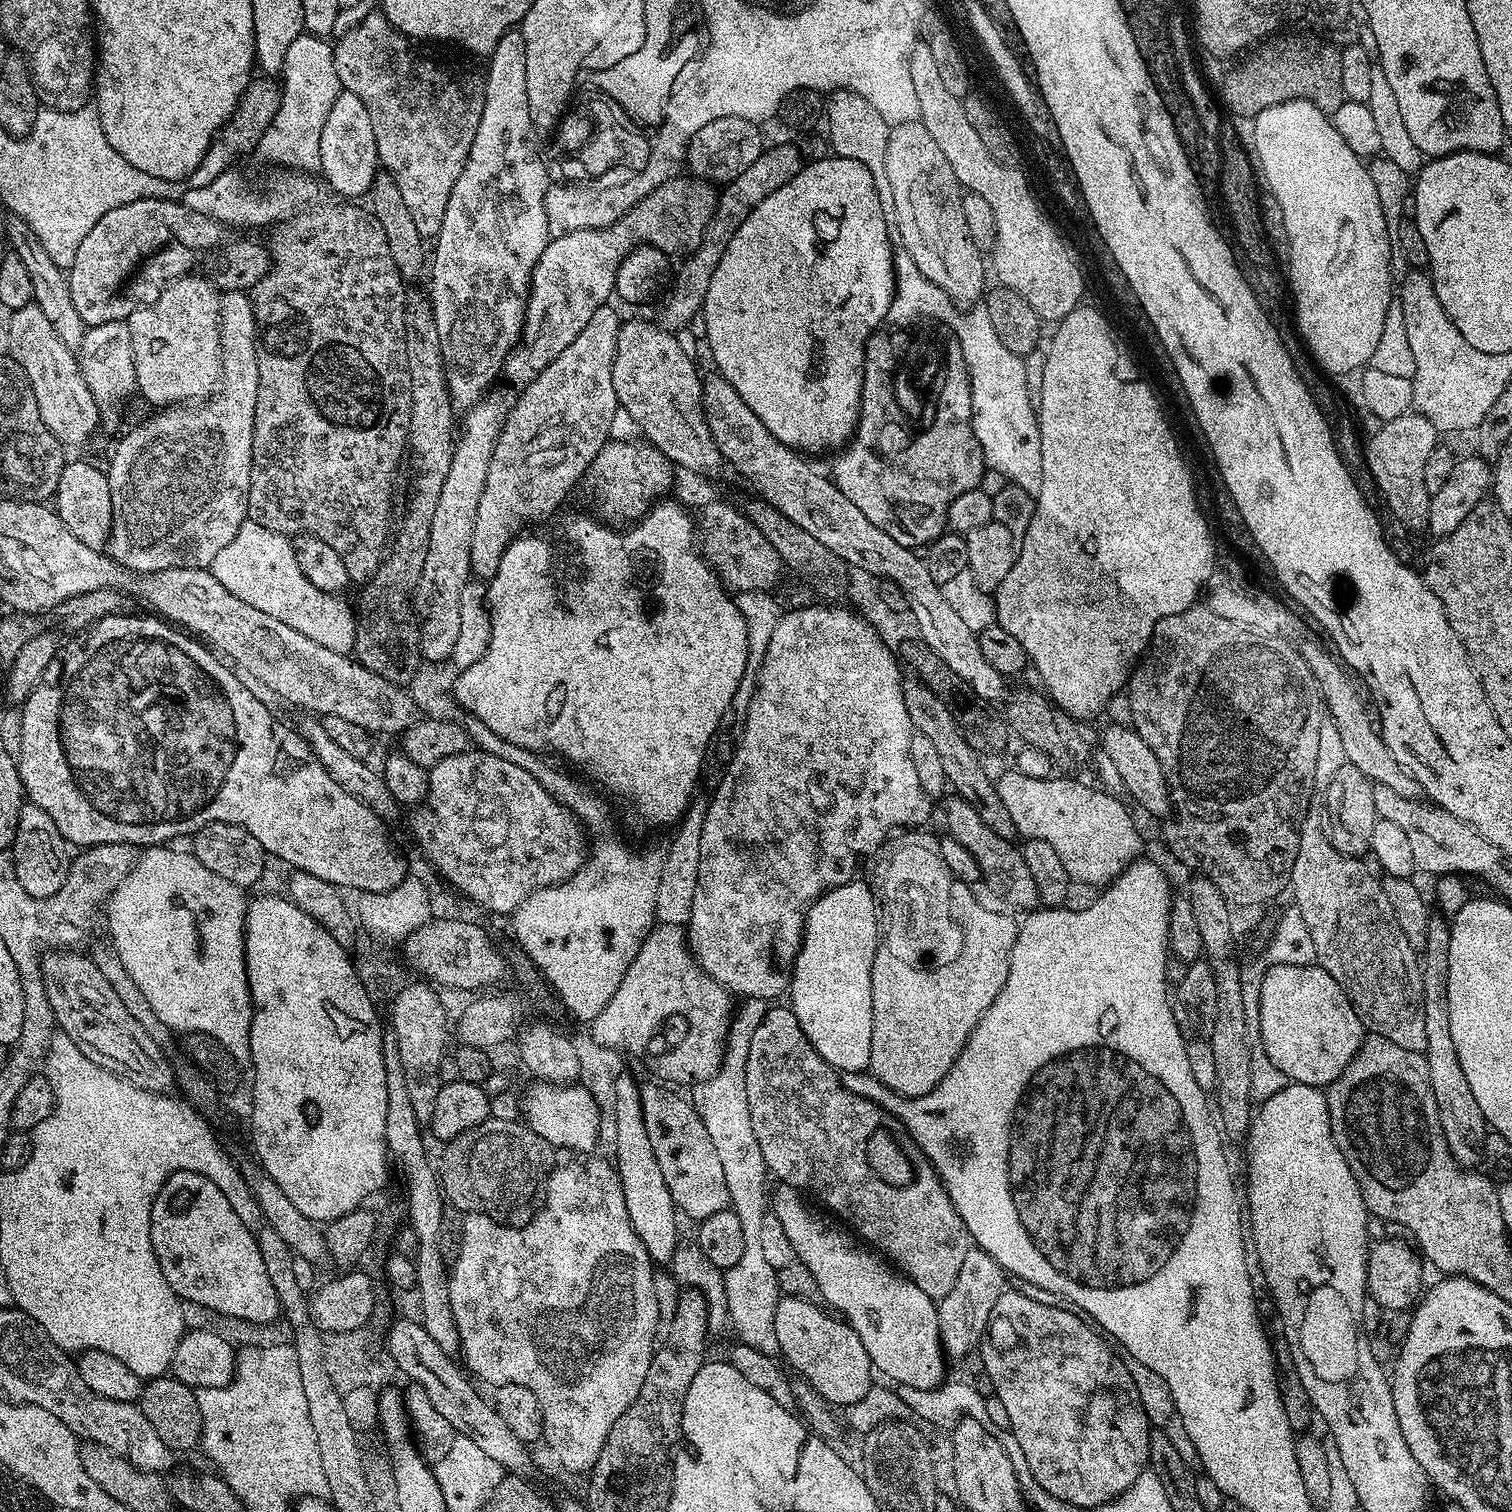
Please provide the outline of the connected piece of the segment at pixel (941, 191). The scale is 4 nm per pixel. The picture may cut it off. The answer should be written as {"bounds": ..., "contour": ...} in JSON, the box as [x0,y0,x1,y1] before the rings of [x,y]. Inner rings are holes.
{"bounds":[886,118,986,305],"contour":[[[918,118],[895,125],[889,131],[886,142],[886,178],[890,182],[890,191],[894,194],[890,212],[894,217],[895,231],[896,228],[900,231],[899,243],[909,252],[922,275],[931,284],[942,289],[953,305],[975,305],[986,292],[986,285],[984,286],[986,260],[978,250],[978,246],[970,242],[970,230],[966,230],[966,218],[962,214],[964,192],[958,178],[954,178],[950,162],[946,162],[942,150],[938,150],[938,144],[934,142],[934,138],[930,138],[930,130],[926,130],[926,126]]]}

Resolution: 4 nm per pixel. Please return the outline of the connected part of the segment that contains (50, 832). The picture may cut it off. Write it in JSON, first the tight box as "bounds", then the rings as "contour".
{"bounds":[10,802,73,898],"contour":[[[26,802],[20,811],[20,821],[16,837],[10,849],[12,855],[11,875],[20,883],[26,894],[34,894],[34,898],[50,898],[50,894],[58,894],[66,883],[68,871],[73,857],[68,856],[70,845],[64,835],[54,826],[50,814],[42,810],[42,806]]]}

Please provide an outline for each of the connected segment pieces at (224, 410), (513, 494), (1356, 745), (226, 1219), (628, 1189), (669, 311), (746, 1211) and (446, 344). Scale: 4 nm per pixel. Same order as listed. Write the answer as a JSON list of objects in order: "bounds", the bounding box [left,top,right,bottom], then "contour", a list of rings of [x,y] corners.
[{"bounds":[106,292,260,572],"contour":[[[248,292],[223,293],[220,297],[222,383],[218,391],[203,402],[164,406],[153,411],[156,413],[149,420],[130,429],[117,442],[112,461],[106,464],[112,503],[112,529],[106,552],[113,560],[136,572],[169,570],[170,567],[208,568],[247,520],[254,414],[260,403],[257,343],[251,295]]]},{"bounds":[470,306,622,582],"contour":[[[605,306],[594,310],[590,322],[586,322],[582,334],[538,374],[530,383],[523,385],[524,392],[513,403],[500,431],[494,454],[490,458],[490,470],[486,474],[486,490],[478,501],[478,518],[474,522],[474,539],[470,542],[472,576],[487,582],[498,570],[506,546],[525,531],[531,520],[544,520],[571,492],[572,487],[592,467],[594,458],[610,439],[610,422],[618,407],[614,394],[614,350],[618,346],[618,330],[622,316]]]},{"bounds":[1302,644,1421,800],"contour":[[[1308,644],[1302,648],[1304,660],[1318,681],[1327,715],[1334,722],[1334,726],[1338,726],[1338,734],[1342,737],[1348,762],[1358,766],[1358,770],[1362,770],[1362,774],[1366,774],[1366,778],[1373,784],[1381,784],[1390,790],[1395,790],[1397,794],[1402,794],[1402,798],[1416,800],[1421,795],[1420,783],[1396,761],[1394,754],[1390,754],[1373,717],[1372,720],[1368,717],[1368,712],[1364,709],[1364,704],[1360,701],[1355,686],[1352,685],[1353,677],[1345,671],[1341,661],[1331,651],[1329,652],[1324,648],[1319,648],[1316,644]]]},{"bounds":[150,1172,281,1324],"contour":[[[173,1172],[164,1181],[152,1204],[150,1242],[154,1246],[158,1266],[166,1282],[170,1282],[170,1290],[174,1290],[181,1301],[209,1308],[232,1320],[245,1320],[248,1324],[272,1324],[281,1319],[278,1294],[274,1294],[274,1285],[266,1274],[266,1262],[262,1262],[262,1250],[258,1250],[257,1233],[249,1230],[242,1218],[234,1214],[234,1206],[226,1202],[226,1194],[222,1194],[222,1190],[218,1190],[218,1186],[214,1186],[214,1182],[201,1172]]]},{"bounds":[612,1070,680,1266],"contour":[[[625,1070],[614,1082],[616,1091],[616,1136],[612,1143],[616,1156],[614,1167],[622,1182],[626,1210],[631,1225],[634,1226],[634,1232],[646,1246],[647,1254],[653,1263],[664,1266],[671,1263],[680,1242],[677,1228],[678,1209],[662,1170],[659,1169],[654,1148],[650,1145],[650,1136],[646,1132],[645,1120],[642,1118],[640,1084],[630,1074]]]},{"bounds":[663,144,801,330],"contour":[[[776,144],[773,148],[771,145],[765,147],[764,153],[743,174],[738,174],[738,178],[729,180],[727,184],[723,185],[714,214],[704,231],[700,248],[690,253],[687,259],[681,263],[685,264],[681,266],[677,276],[675,273],[674,283],[671,285],[672,293],[670,293],[671,288],[667,293],[667,296],[669,295],[668,305],[664,308],[663,327],[669,330],[679,330],[691,325],[694,314],[698,314],[703,309],[706,290],[710,290],[710,278],[714,274],[734,230],[738,230],[738,226],[742,226],[742,222],[746,222],[746,218],[752,213],[752,208],[758,206],[758,202],[762,202],[762,198],[770,198],[770,194],[774,194],[774,190],[778,190],[778,186],[786,186],[786,182],[790,182],[790,178],[794,178],[794,174],[798,174],[801,167],[800,152],[794,145]]]},{"bounds":[690,998,782,1306],"contour":[[[744,998],[739,1001],[728,1026],[724,1060],[720,1063],[720,1069],[708,1080],[699,1081],[690,1093],[692,1107],[702,1118],[710,1142],[714,1142],[718,1162],[722,1162],[722,1174],[726,1178],[731,1211],[738,1214],[742,1222],[742,1234],[746,1234],[746,1250],[742,1250],[742,1258],[738,1258],[738,1262],[734,1262],[734,1266],[724,1272],[726,1298],[732,1306],[775,1306],[782,1298],[776,1281],[776,1269],[770,1266],[770,1262],[766,1262],[762,1246],[758,1242],[760,1219],[770,1208],[770,1192],[769,1189],[764,1189],[768,1180],[770,1181],[770,1173],[762,1158],[762,1149],[758,1146],[754,1126],[750,1123],[750,1106],[746,1103],[746,1054],[750,1050],[750,1038],[758,1022],[762,1022],[762,1018],[768,1013],[769,1007],[769,1001],[758,998]]]},{"bounds":[426,31,550,410],"contour":[[[523,31],[502,34],[486,64],[488,77],[485,75],[482,80],[484,105],[478,134],[474,134],[474,146],[470,146],[462,174],[458,174],[458,182],[454,182],[454,190],[450,190],[450,202],[446,202],[446,218],[440,235],[434,240],[436,253],[430,256],[432,285],[426,291],[442,338],[442,362],[446,366],[448,389],[453,401],[464,410],[477,404],[497,383],[495,380],[501,379],[506,358],[521,343],[532,271],[550,239],[546,218],[550,180],[544,156],[540,153],[541,141],[536,139],[530,98],[526,94],[526,38]]]}]

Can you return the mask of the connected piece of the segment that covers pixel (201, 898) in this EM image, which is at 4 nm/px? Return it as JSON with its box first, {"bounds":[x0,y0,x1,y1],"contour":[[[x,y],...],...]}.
{"bounds":[106,846,252,1044],"contour":[[[152,846],[139,853],[136,865],[122,878],[122,882],[112,891],[106,901],[108,907],[108,932],[112,935],[112,944],[120,955],[120,964],[124,972],[133,980],[135,991],[147,994],[148,1004],[151,1000],[160,1000],[160,1013],[155,1016],[161,1025],[168,1020],[180,1020],[177,1028],[205,1028],[208,1032],[216,1032],[220,1040],[236,1040],[240,1044],[240,1024],[244,1024],[244,1042],[250,1042],[250,1026],[252,1025],[252,995],[248,985],[248,960],[244,956],[244,919],[248,909],[249,897],[245,889],[234,882],[226,882],[226,878],[218,878],[214,870],[206,870],[202,862],[191,851],[175,852],[172,846]]]}

